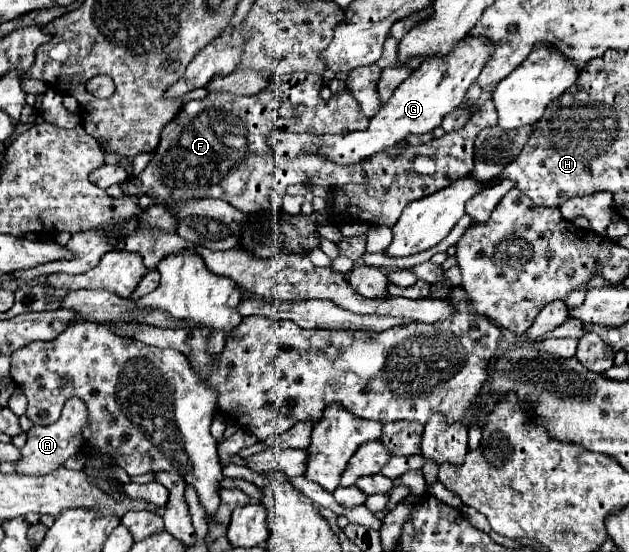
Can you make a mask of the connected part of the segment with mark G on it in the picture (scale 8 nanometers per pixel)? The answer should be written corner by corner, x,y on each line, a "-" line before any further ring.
467,35
465,39
461,39
461,43
457,43
457,47
453,47
453,51
449,51
449,55
439,55
439,57
433,55
433,59
423,61
421,67
413,71
409,79
405,79
395,89
391,99
371,119
367,131
323,135
323,137
273,131
269,135
269,143
275,155
279,157
285,157
285,155
293,157
305,151
319,151
319,153
329,155
341,165
361,161
369,155
383,151
385,147
395,147
397,141
405,139
407,133
429,133
435,127
439,127
441,119
463,101
471,83
477,81
477,75
481,73
481,67
485,67
485,63
489,61
489,55
493,55
493,43
489,43
489,39
481,35

